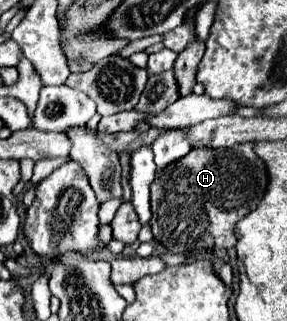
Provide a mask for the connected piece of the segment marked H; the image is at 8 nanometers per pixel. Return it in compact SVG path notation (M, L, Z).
M254 143L234 149L192 149L184 159L156 171L150 185L150 229L170 253L190 249L230 249L236 245L236 223L252 213L268 189L268 171L254 153Z

